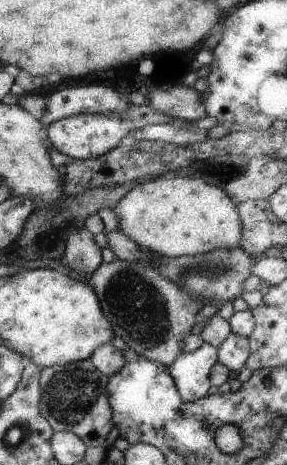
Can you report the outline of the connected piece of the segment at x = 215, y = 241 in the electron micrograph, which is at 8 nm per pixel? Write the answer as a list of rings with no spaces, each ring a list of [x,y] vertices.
[[[164,175],[138,182],[125,196],[122,196],[112,211],[119,219],[118,230],[135,241],[140,248],[155,252],[160,256],[169,258],[193,256],[211,252],[213,249],[232,249],[240,246],[242,222],[236,204],[223,189],[198,178]]]

